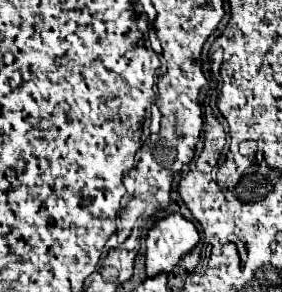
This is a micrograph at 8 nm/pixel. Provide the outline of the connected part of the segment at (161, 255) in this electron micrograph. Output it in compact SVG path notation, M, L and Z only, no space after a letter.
M179 214L157 220L147 234L147 276L171 274L179 260L189 254L199 242L193 222Z

